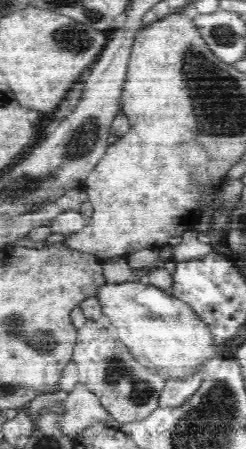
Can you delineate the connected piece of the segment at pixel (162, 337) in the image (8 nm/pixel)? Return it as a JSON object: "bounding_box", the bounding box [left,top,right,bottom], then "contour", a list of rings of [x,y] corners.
{"bounding_box":[97,281,219,377],"contour":[[[142,281],[136,282],[124,282],[124,283],[106,283],[103,286],[100,286],[97,292],[97,298],[99,299],[99,304],[102,310],[102,313],[110,319],[112,325],[116,327],[117,339],[122,342],[128,349],[130,349],[130,353],[136,357],[137,359],[141,359],[151,367],[153,367],[158,372],[164,373],[166,377],[191,377],[192,374],[200,373],[205,366],[207,366],[207,370],[210,370],[210,365],[214,365],[215,363],[210,363],[210,361],[218,361],[219,359],[210,359],[212,355],[216,355],[216,345],[214,345],[214,341],[212,341],[212,335],[210,335],[210,327],[206,327],[208,325],[207,322],[202,320],[194,308],[190,306],[190,304],[184,302],[182,299],[176,299],[167,289],[163,289],[160,287],[156,287],[152,284],[146,284]]]}

